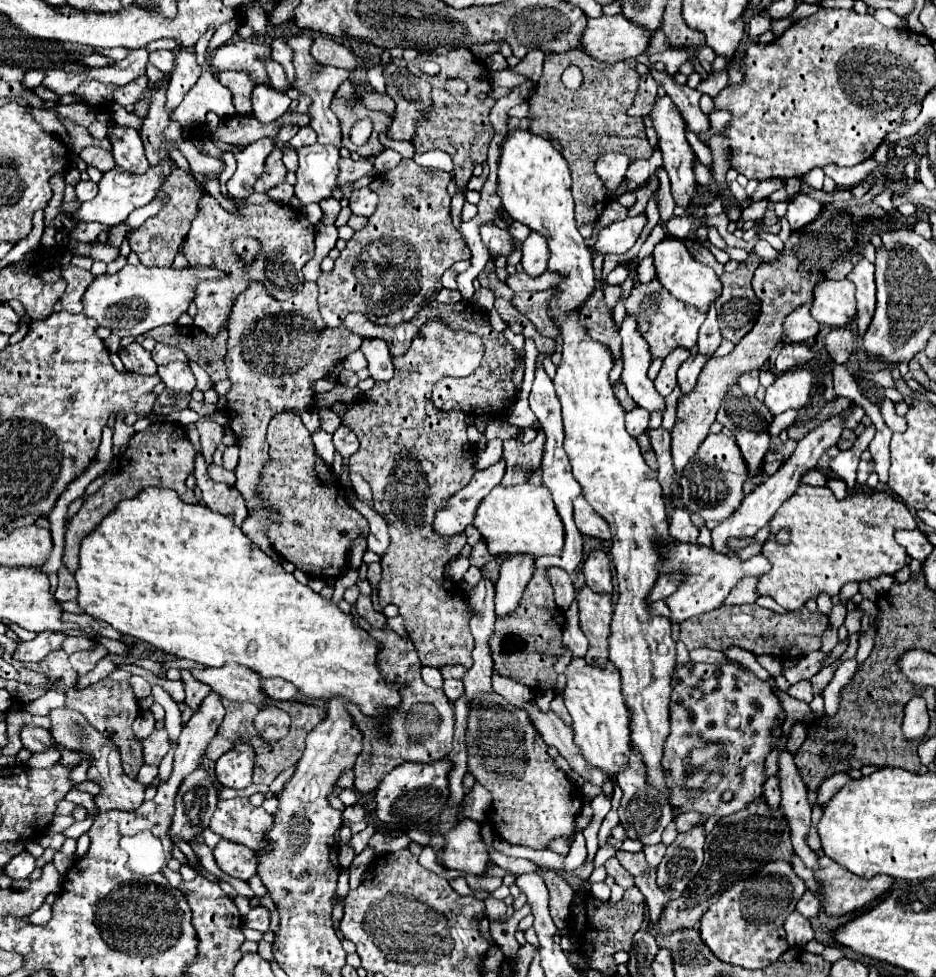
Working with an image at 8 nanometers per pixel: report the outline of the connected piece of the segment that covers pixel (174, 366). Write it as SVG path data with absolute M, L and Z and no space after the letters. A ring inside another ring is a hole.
M171 362L171 364L159 366L157 376L171 390L177 390L177 392L193 392L195 390L195 376L185 362Z

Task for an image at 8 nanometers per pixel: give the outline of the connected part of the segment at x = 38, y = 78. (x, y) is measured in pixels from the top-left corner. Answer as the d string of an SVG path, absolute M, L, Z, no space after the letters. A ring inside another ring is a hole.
M29 70L25 74L25 78L23 78L23 86L29 88L29 90L35 88L35 86L39 86L43 82L43 76L45 76L45 72L41 72L41 70Z

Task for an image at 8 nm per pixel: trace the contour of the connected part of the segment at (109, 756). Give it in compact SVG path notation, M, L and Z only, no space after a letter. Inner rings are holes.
M63 706L63 712L59 712L59 722L63 722L63 748L67 750L83 750L83 752L89 752L93 756L93 761L87 770L87 778L95 784L99 784L101 788L101 794L95 796L95 808L97 812L107 812L107 810L137 810L137 806L141 806L143 802L143 794L145 794L145 786L139 784L137 780L133 778L127 778L123 774L123 768L121 768L121 754L119 754L119 748L109 740L105 738L99 730L95 730L89 720L79 714L77 710L69 710L67 706Z

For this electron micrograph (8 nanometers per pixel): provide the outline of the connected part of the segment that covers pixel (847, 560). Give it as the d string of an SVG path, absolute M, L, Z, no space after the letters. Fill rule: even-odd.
M799 486L771 520L771 536L761 552L773 568L759 578L757 590L761 596L773 596L787 610L799 610L807 600L817 600L821 592L837 596L849 582L869 582L881 574L893 576L913 560L895 542L895 532L915 528L913 512L891 492L855 490L847 498L837 500L827 486ZM779 528L791 530L787 546L779 546L773 540Z

